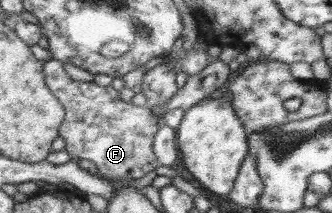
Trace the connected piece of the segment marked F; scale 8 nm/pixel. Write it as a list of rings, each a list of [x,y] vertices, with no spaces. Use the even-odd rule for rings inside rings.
[[[48,60],[43,65],[46,87],[65,111],[58,135],[66,142],[65,150],[73,157],[88,159],[98,168],[98,177],[140,179],[154,171],[159,161],[153,152],[153,139],[159,130],[159,116],[150,108],[120,99],[117,89],[95,82],[76,81],[66,73],[63,63]]]

